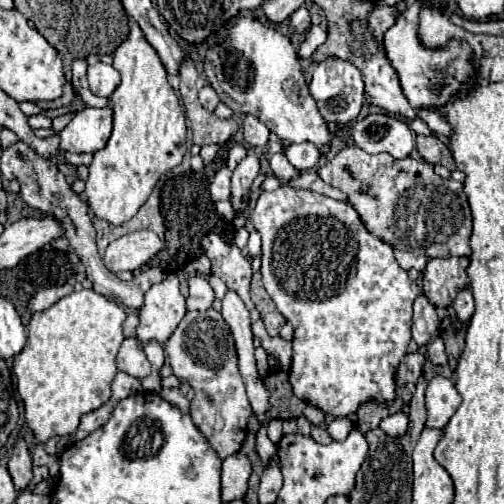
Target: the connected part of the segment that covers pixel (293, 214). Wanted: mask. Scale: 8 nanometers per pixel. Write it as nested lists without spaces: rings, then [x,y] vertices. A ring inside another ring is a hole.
[[[279,186],[273,192],[261,192],[251,222],[263,240],[263,286],[295,330],[289,370],[295,396],[333,418],[347,418],[371,400],[379,406],[391,404],[397,396],[395,372],[411,340],[413,302],[421,294],[417,282],[397,264],[393,246],[373,236],[351,204],[303,188]]]

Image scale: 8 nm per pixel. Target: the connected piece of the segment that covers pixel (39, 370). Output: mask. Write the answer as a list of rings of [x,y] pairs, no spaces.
[[[75,290],[73,294],[61,298],[51,308],[35,312],[27,324],[27,344],[15,356],[13,370],[17,374],[17,390],[25,402],[25,422],[35,432],[39,442],[47,442],[51,436],[73,434],[81,422],[81,416],[101,408],[111,394],[111,382],[117,372],[115,356],[123,342],[123,322],[125,310],[107,296],[95,290]]]

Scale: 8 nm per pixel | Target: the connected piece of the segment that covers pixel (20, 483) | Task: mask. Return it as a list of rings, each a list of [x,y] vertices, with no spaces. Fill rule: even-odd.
[[[23,438],[17,440],[15,448],[13,448],[13,454],[9,458],[9,474],[13,478],[13,484],[19,492],[27,490],[29,488],[29,482],[33,478],[33,466],[31,466],[31,454],[29,454],[29,448],[27,444],[23,442]]]

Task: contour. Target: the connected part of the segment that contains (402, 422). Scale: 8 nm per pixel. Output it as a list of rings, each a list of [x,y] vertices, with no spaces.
[[[397,412],[397,414],[391,414],[387,418],[381,420],[381,430],[387,434],[387,436],[403,436],[407,432],[407,416],[403,412]]]

